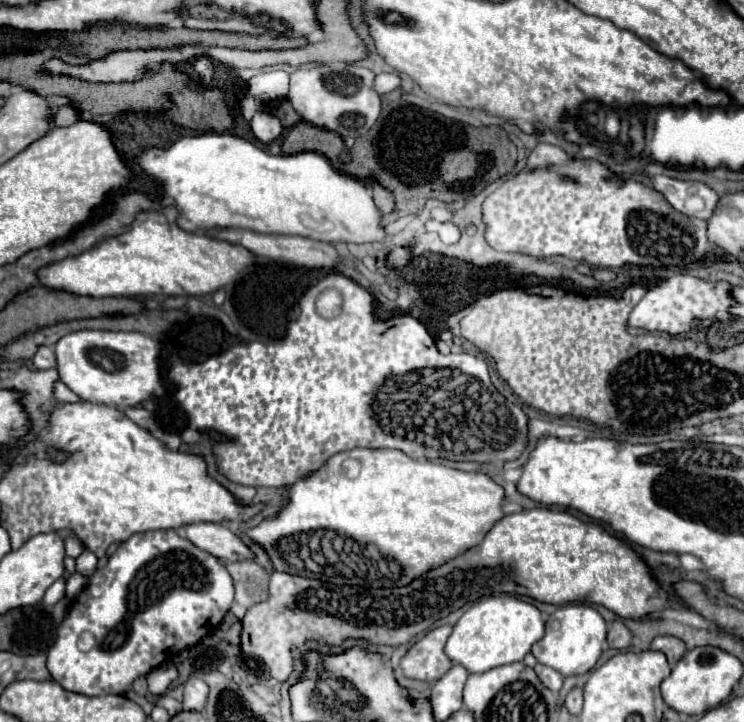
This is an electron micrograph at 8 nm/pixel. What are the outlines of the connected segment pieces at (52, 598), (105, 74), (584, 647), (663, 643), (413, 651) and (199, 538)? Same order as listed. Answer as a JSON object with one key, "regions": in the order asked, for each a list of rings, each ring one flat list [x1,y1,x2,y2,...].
{"regions":[[[61,577,61,579,57,579,49,589,47,589,47,593,45,593,45,597,43,597,43,603,47,603,47,605,55,605,59,599,63,599,65,597,65,579]],[[117,51,89,65,67,65,59,59,51,59,49,63,45,63,45,69,57,75,73,75,83,81,123,83,123,81,139,81,141,71,149,71,149,63,141,63,141,53]],[[563,605,559,607,545,623,545,637,537,641,531,649,535,659,543,665,557,669,563,677,583,675,595,667,607,641,607,623,605,619,589,605]],[[657,637,657,639,653,639,651,649,665,653,671,667,675,667,677,661,679,661,679,659,685,655,685,651,687,651,685,643,683,643,681,639,677,639,677,637]],[[441,625,413,645,401,659,405,677,419,681,437,681,451,669,451,659,443,651,451,631,451,625]],[[193,523,185,527,185,537,199,549,223,561,251,561,255,553,229,527,219,523]]]}

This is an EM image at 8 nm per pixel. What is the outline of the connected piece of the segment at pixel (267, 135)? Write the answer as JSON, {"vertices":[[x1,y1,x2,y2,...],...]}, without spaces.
{"vertices":[[255,113,253,121,251,121,251,131,255,133,255,137,261,143,273,143,281,135,283,127,277,117,273,117,269,113]]}

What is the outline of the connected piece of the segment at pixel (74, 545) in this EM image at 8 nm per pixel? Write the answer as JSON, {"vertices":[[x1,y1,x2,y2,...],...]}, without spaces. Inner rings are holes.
{"vertices":[[71,533,71,535,65,539,65,551,67,551,69,557,77,557,77,555,81,555,83,545,81,545,81,541,75,537,75,533]]}

